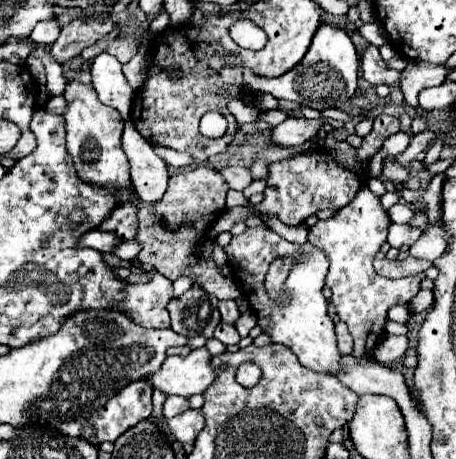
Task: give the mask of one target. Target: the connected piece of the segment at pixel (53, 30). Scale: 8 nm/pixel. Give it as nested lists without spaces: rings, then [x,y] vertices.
[[[57,18],[49,21],[42,21],[36,24],[30,34],[30,38],[38,43],[51,46],[58,38],[61,31]]]

